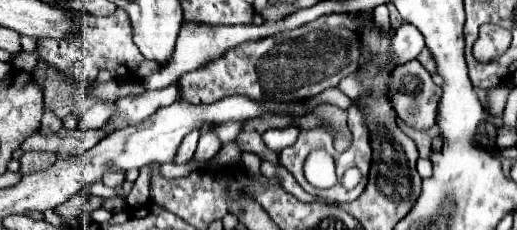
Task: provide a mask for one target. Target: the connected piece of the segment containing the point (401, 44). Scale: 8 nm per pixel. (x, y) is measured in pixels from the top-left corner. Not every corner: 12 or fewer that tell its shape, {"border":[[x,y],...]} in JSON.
{"border":[[402,24],[392,38],[398,64],[424,50],[424,38],[412,24]]}

